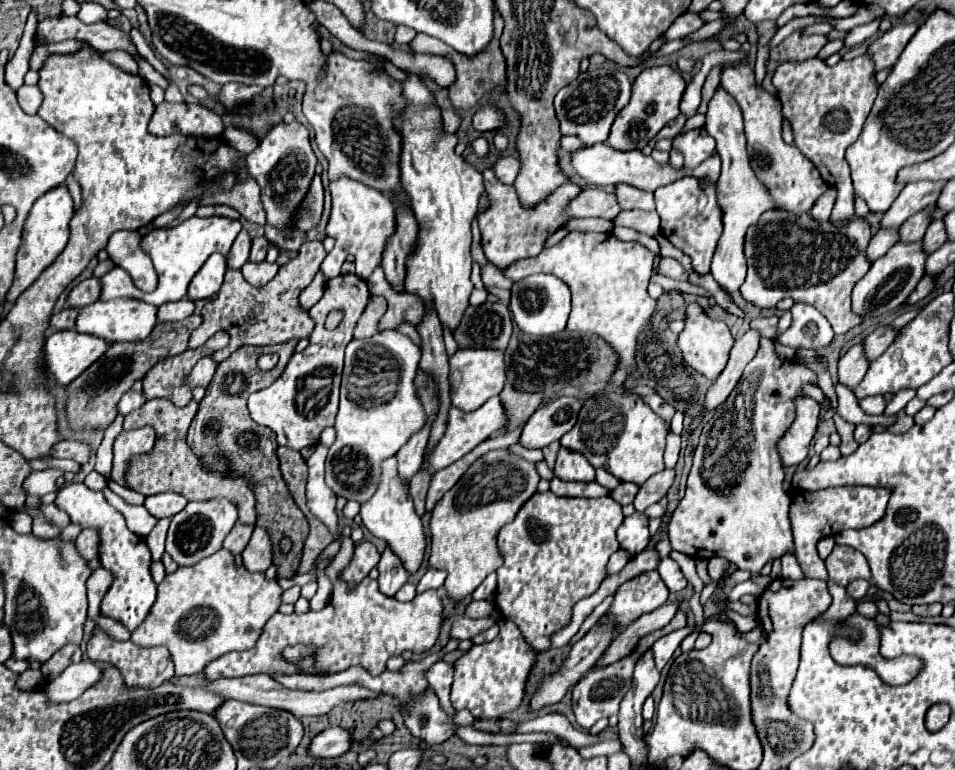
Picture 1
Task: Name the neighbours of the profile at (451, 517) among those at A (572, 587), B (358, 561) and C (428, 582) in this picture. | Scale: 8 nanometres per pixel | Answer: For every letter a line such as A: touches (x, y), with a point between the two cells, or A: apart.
A: touches (506, 524)
B: apart
C: touches (441, 570)

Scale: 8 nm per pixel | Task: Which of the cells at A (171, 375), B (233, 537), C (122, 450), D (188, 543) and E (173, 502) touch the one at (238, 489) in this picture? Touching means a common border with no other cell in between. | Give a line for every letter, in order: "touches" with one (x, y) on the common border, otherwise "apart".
A: touches (172, 401)
B: touches (245, 524)
C: touches (141, 453)
D: touches (223, 498)
E: touches (171, 492)

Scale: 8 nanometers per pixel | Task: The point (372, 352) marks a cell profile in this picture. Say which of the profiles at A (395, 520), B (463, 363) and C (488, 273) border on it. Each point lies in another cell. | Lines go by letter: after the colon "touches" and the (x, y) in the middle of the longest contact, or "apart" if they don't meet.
A: touches (378, 478)
B: apart
C: apart

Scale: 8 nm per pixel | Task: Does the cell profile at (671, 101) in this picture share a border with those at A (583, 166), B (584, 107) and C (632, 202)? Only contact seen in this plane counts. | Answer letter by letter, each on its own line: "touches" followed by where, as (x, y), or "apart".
A: touches (620, 150)
B: touches (618, 112)
C: apart

